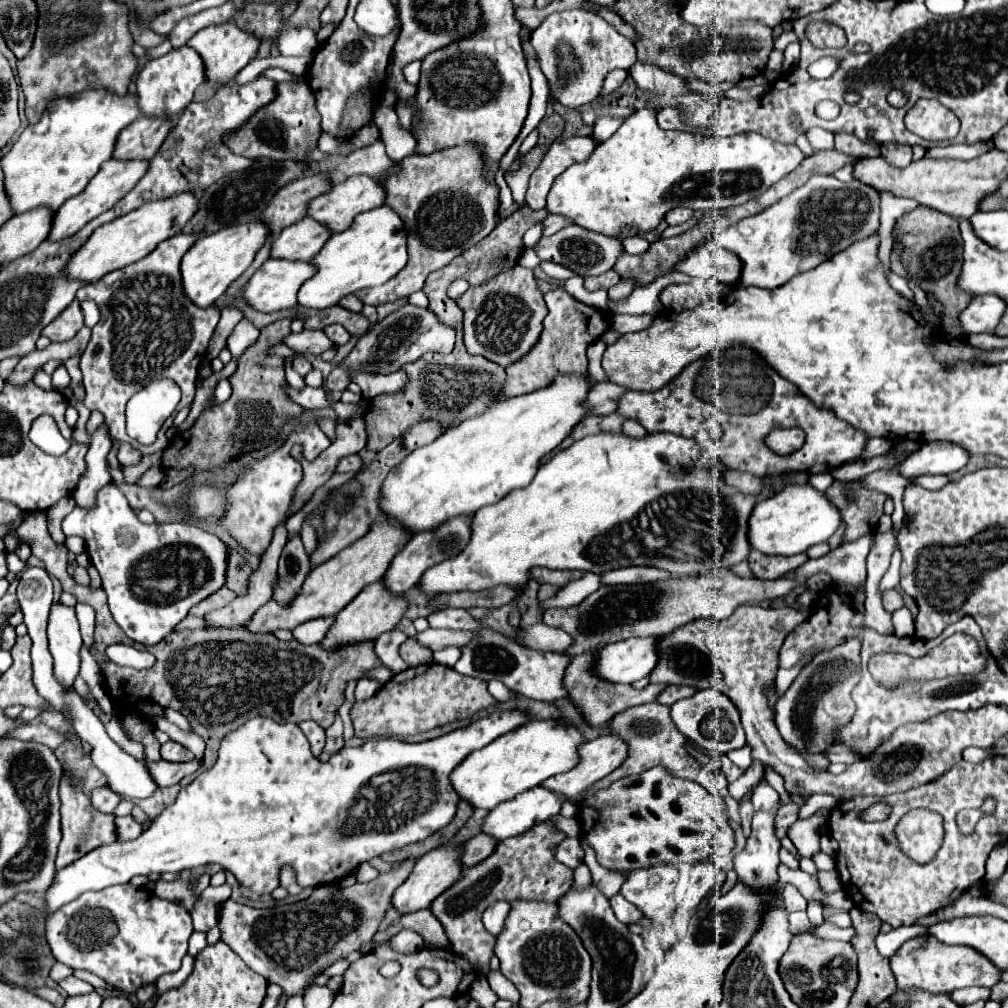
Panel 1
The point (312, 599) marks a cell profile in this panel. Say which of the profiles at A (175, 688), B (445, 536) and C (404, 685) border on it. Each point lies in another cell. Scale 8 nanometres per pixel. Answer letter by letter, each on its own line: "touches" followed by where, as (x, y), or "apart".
A: touches (256, 632)
B: touches (394, 556)
C: apart

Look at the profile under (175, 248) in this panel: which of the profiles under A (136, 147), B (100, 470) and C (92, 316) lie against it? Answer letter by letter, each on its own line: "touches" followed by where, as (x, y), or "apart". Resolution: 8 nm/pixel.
A: apart
B: touches (107, 428)
C: touches (97, 308)

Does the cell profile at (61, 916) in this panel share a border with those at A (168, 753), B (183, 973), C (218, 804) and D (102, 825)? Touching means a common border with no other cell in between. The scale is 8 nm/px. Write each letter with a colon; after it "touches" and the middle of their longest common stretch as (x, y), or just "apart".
A: apart
B: touches (174, 972)
C: touches (88, 891)
D: apart

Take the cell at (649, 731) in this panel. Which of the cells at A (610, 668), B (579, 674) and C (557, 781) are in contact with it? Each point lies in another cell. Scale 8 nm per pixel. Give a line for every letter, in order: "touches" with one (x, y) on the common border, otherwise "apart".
A: apart
B: touches (631, 707)
C: touches (621, 763)

